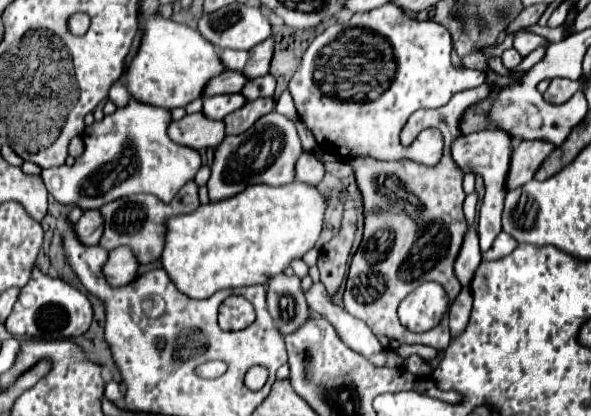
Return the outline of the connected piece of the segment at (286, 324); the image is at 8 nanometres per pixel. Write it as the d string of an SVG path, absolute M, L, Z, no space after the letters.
M284 273L268 281L268 313L272 315L280 335L294 333L310 317L300 283L300 277L288 277Z

